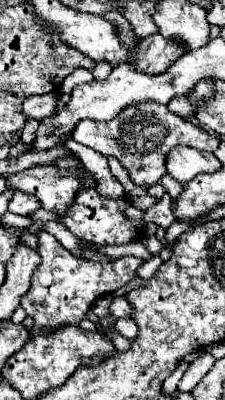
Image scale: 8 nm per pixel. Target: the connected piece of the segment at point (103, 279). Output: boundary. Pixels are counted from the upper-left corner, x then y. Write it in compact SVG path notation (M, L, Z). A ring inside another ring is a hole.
M50 233L38 235L38 253L42 263L34 271L30 291L22 297L22 307L26 315L34 319L34 329L40 333L52 333L64 325L78 325L82 319L86 319L86 313L100 295L114 293L132 281L136 277L136 269L144 263L144 259L138 257L122 257L114 263L92 263L86 259L76 259Z

